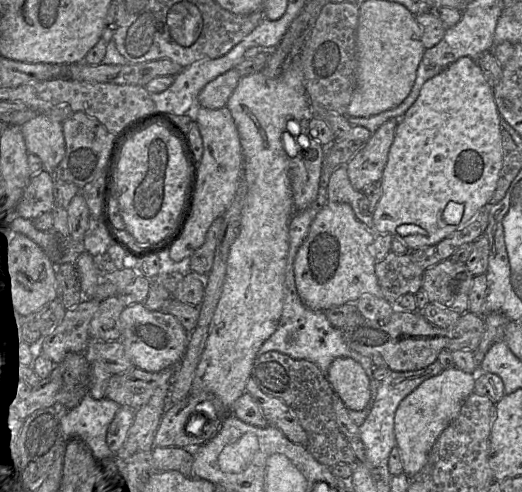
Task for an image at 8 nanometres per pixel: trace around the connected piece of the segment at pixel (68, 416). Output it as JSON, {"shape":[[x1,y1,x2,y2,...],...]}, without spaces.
{"shape":[[87,394,81,402,69,410,61,410,61,427,66,440,82,440,100,462,115,461,115,455,107,445,107,431,120,405,102,398,94,399]]}

